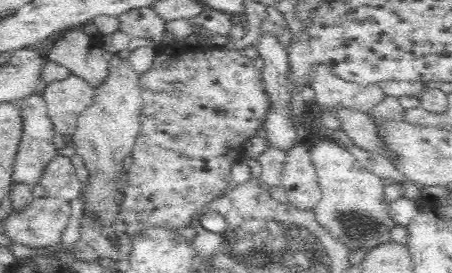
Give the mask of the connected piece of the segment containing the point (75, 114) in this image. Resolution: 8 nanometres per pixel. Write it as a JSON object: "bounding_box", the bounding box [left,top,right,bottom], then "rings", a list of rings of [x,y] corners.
{"bounding_box":[44,75,94,139],"rings":[[[70,75],[62,80],[50,80],[44,90],[48,117],[55,132],[71,139],[77,130],[80,114],[90,106],[94,90],[86,80]]]}

